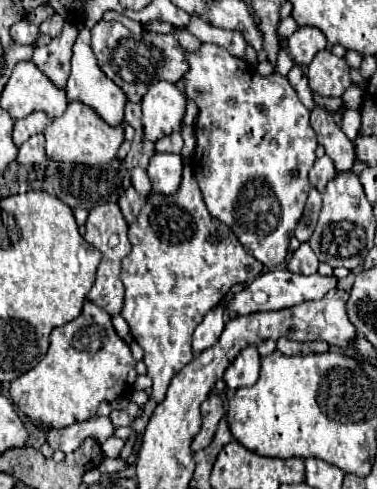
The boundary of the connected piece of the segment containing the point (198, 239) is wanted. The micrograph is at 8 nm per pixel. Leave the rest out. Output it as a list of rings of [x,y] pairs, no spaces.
[[[189,166],[183,168],[181,186],[175,194],[167,196],[153,192],[145,198],[139,216],[129,226],[129,242],[133,250],[121,264],[121,282],[125,284],[121,316],[127,320],[135,342],[145,350],[143,362],[147,366],[147,376],[153,380],[153,392],[149,398],[159,404],[165,398],[173,376],[193,360],[193,330],[203,322],[205,314],[227,296],[233,284],[255,280],[263,272],[263,266],[243,250],[235,234],[225,224],[209,214]]]

